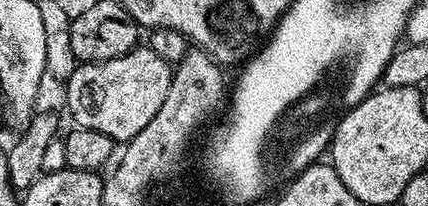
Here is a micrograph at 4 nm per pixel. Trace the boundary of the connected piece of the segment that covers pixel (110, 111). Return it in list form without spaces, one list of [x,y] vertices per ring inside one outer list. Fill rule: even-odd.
[[[146,44],[139,45],[119,58],[78,64],[75,67],[66,82],[66,102],[70,105],[71,116],[75,118],[73,121],[84,128],[104,132],[104,136],[112,136],[118,144],[125,144],[137,136],[144,128],[144,124],[148,124],[148,120],[152,120],[152,116],[160,112],[160,104],[164,104],[164,96],[168,96],[171,63],[156,56],[156,52]]]

